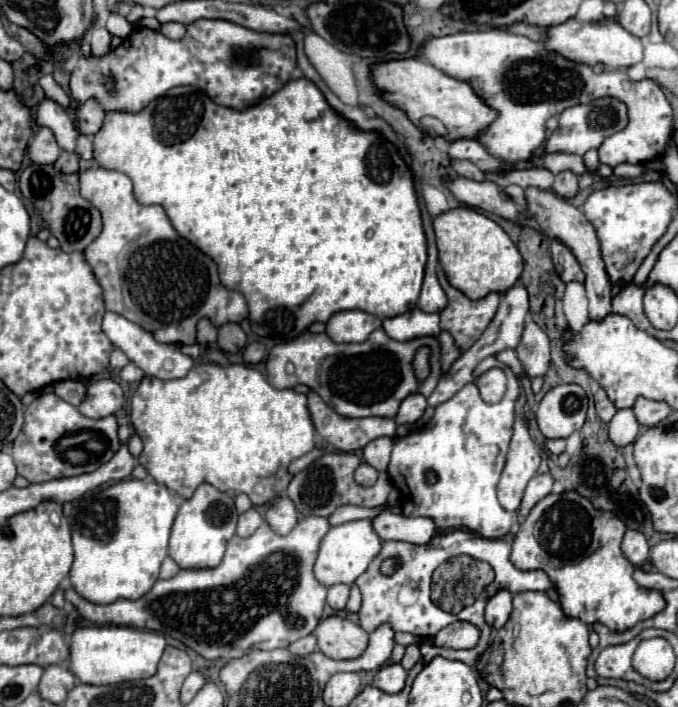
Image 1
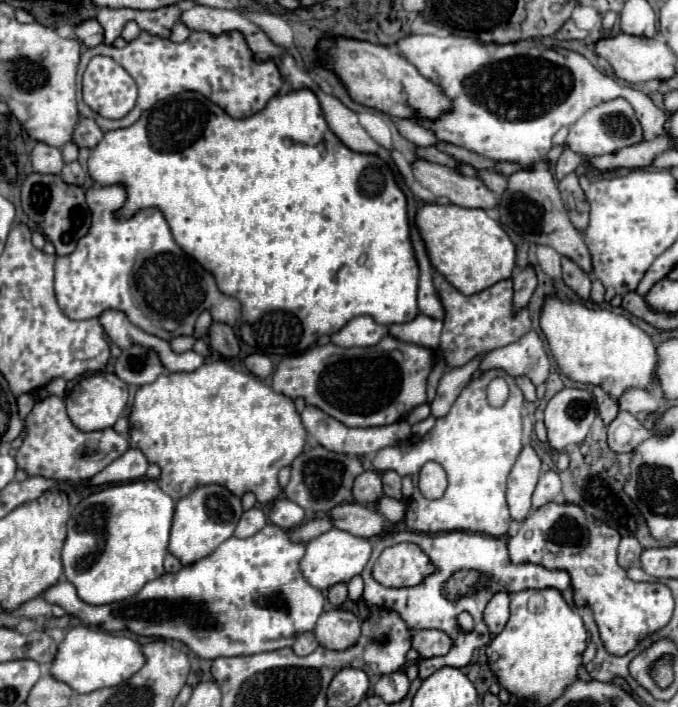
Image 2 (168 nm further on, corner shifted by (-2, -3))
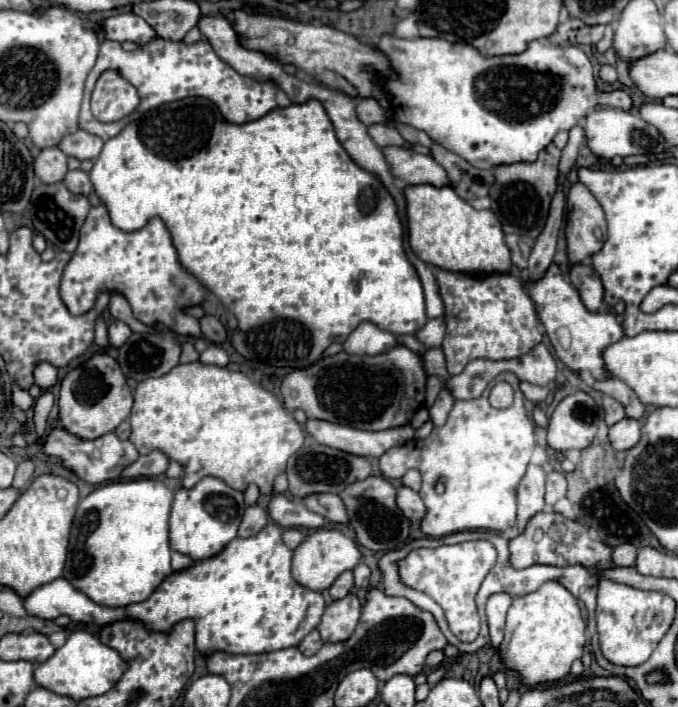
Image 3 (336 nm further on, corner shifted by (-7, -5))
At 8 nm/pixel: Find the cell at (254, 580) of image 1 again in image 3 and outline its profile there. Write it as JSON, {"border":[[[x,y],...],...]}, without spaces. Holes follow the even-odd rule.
{"border":[[[269,523],[265,529],[261,529],[253,537],[247,537],[247,539],[235,537],[213,559],[197,561],[189,569],[171,573],[143,603],[131,603],[131,605],[115,607],[115,609],[103,607],[103,605],[93,603],[83,591],[77,591],[63,577],[37,587],[29,597],[23,599],[23,603],[29,615],[37,615],[41,619],[55,619],[59,615],[69,615],[77,623],[95,623],[99,627],[105,627],[115,621],[139,621],[145,625],[147,631],[161,631],[161,633],[171,631],[173,625],[177,625],[183,619],[193,619],[195,621],[195,647],[201,655],[207,657],[217,651],[225,651],[230,655],[261,654],[299,645],[301,639],[319,625],[321,615],[325,611],[323,595],[297,583],[291,575],[291,563],[293,563],[293,551],[285,547],[281,539],[281,527],[275,523]]]}

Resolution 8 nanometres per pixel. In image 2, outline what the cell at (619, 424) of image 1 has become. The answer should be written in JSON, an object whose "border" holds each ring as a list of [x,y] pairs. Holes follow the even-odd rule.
{"border":[[[620,411],[618,417],[608,425],[608,445],[616,453],[632,453],[636,445],[650,437],[650,431],[626,411]]]}

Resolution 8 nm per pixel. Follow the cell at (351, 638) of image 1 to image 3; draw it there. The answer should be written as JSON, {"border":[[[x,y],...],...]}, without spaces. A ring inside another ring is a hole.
{"border":[[[349,593],[347,597],[349,599],[333,601],[325,609],[321,623],[317,627],[323,643],[341,643],[353,635],[361,617],[361,605],[359,605],[357,595]]]}

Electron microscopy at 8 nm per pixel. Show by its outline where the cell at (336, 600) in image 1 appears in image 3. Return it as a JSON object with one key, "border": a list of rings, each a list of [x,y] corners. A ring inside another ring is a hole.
{"border":[[[345,571],[337,577],[337,581],[331,585],[329,589],[329,595],[337,601],[337,599],[343,599],[345,595],[349,595],[353,591],[353,573],[351,571]]]}

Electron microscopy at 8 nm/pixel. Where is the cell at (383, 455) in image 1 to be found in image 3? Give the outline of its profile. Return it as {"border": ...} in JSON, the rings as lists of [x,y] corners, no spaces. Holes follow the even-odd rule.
{"border":[[[401,485],[397,487],[397,507],[401,507],[403,515],[413,523],[417,525],[421,521],[421,517],[425,515],[425,505],[419,497],[419,493],[415,493],[413,489]]]}

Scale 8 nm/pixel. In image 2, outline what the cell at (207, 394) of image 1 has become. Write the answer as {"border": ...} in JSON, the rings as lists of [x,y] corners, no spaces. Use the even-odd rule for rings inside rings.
{"border":[[[208,361],[190,373],[162,373],[154,383],[142,385],[132,403],[130,447],[140,449],[150,463],[160,465],[162,475],[158,483],[174,501],[186,497],[198,485],[216,483],[224,485],[238,497],[252,491],[260,503],[272,503],[280,493],[280,467],[290,465],[304,451],[304,443],[306,431],[294,409],[294,401],[274,393],[258,377],[240,373],[224,361]],[[278,455],[286,459],[280,465],[276,463]]]}

